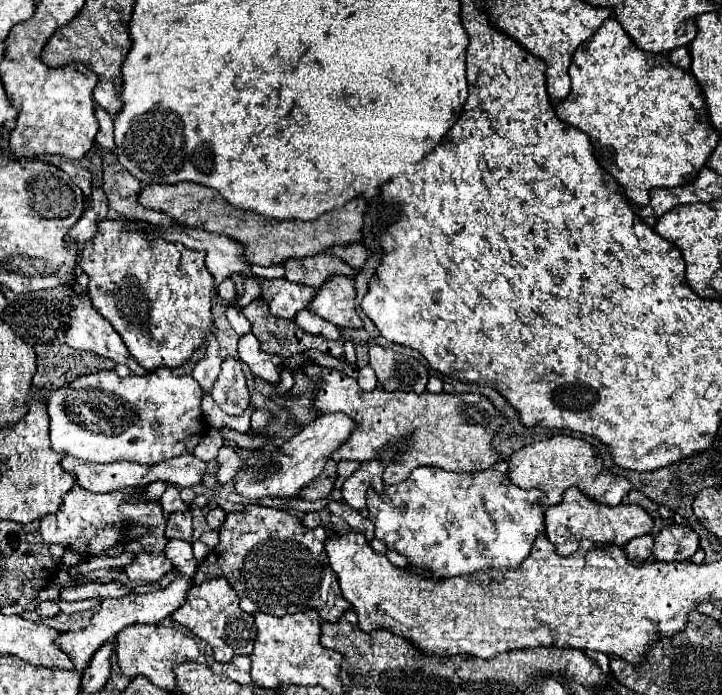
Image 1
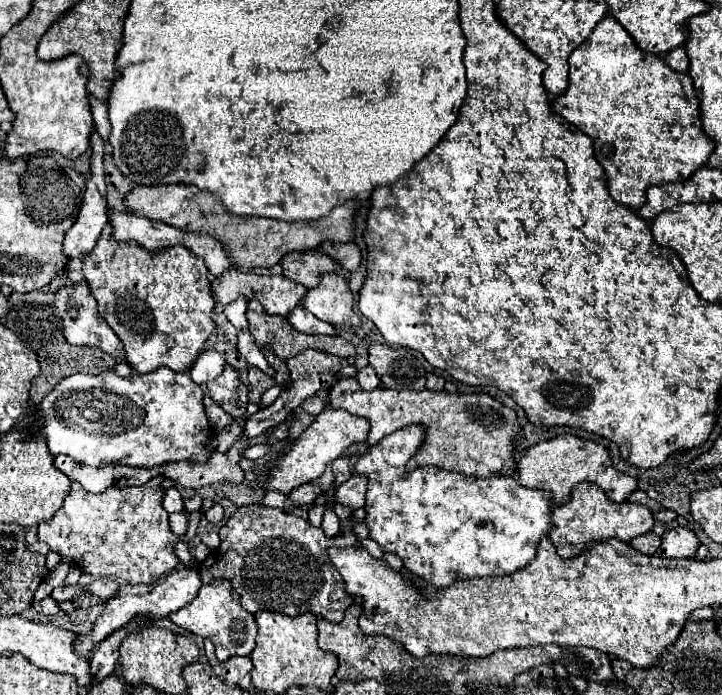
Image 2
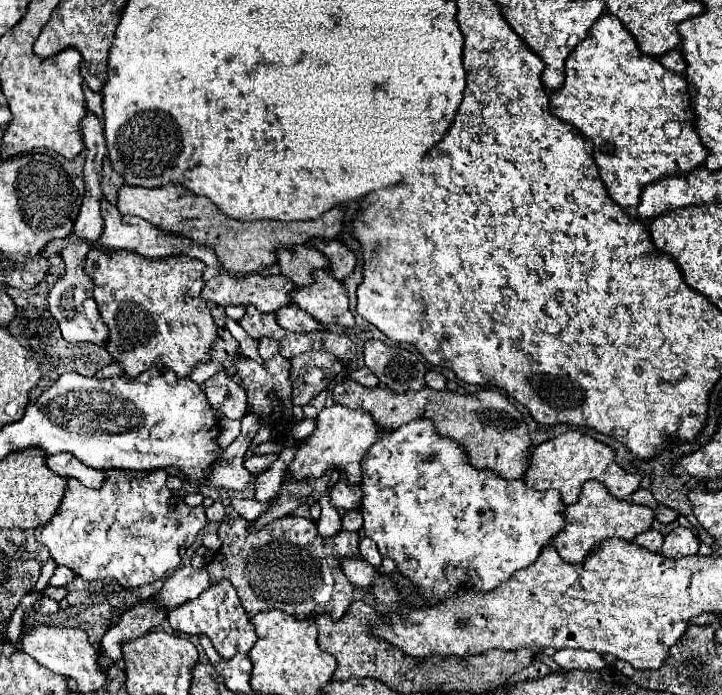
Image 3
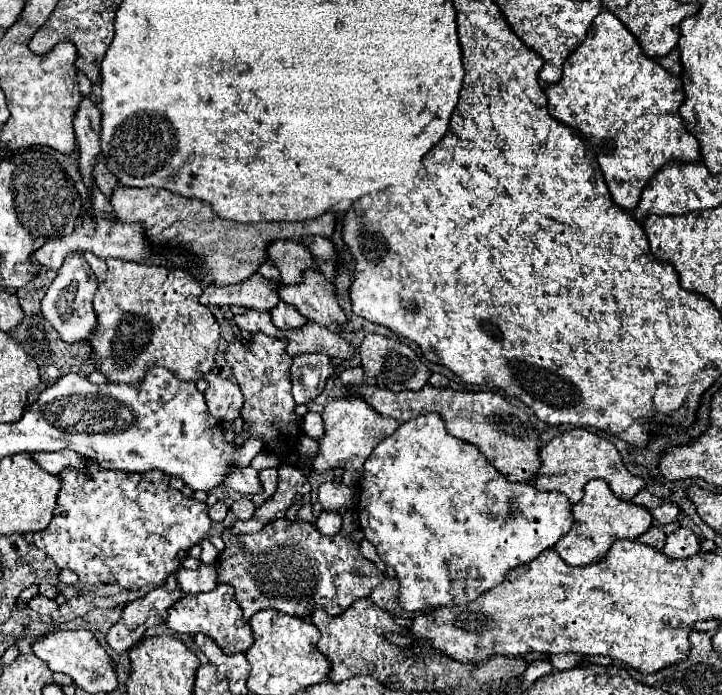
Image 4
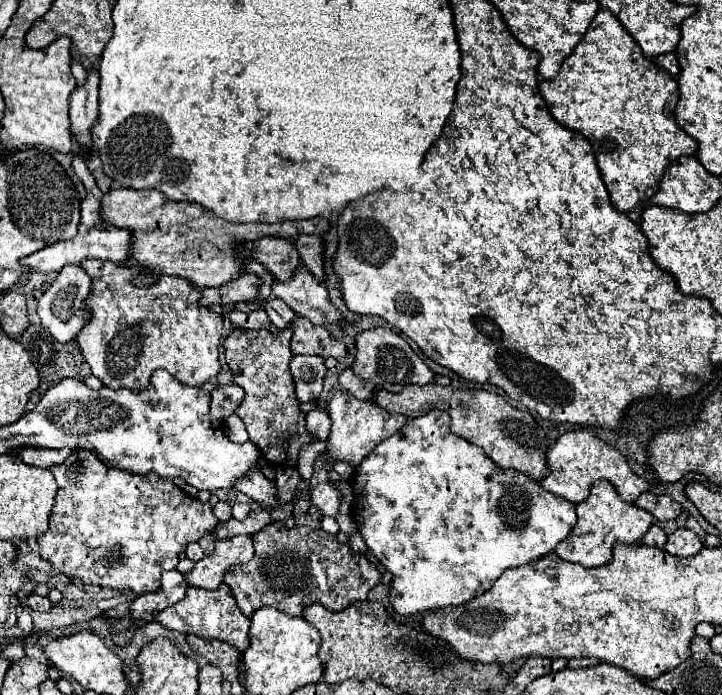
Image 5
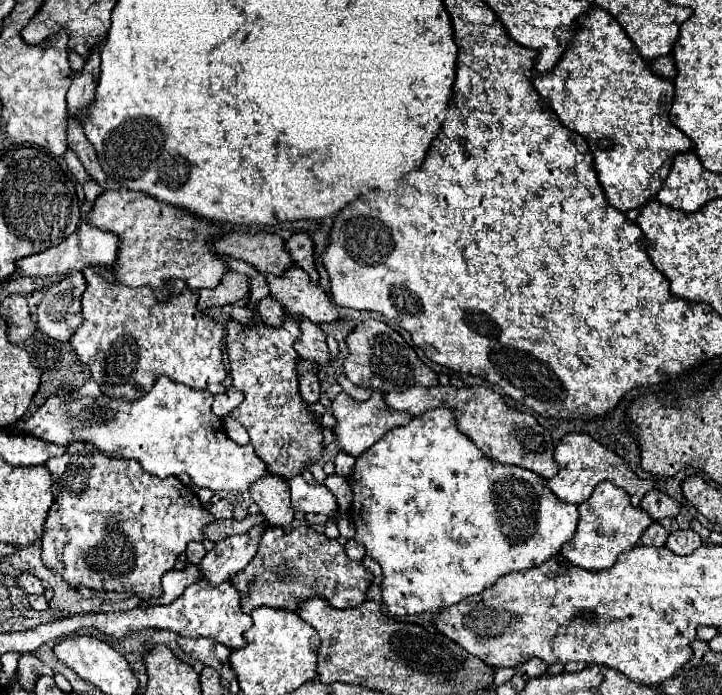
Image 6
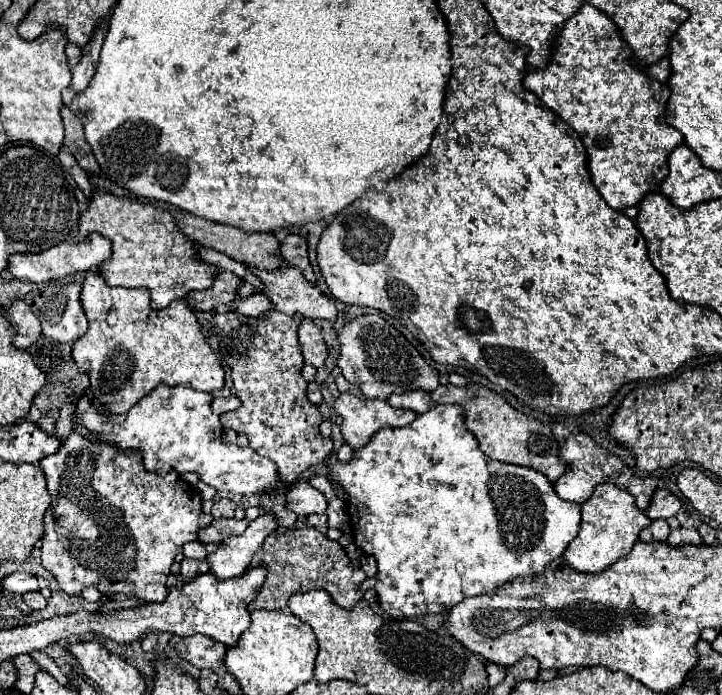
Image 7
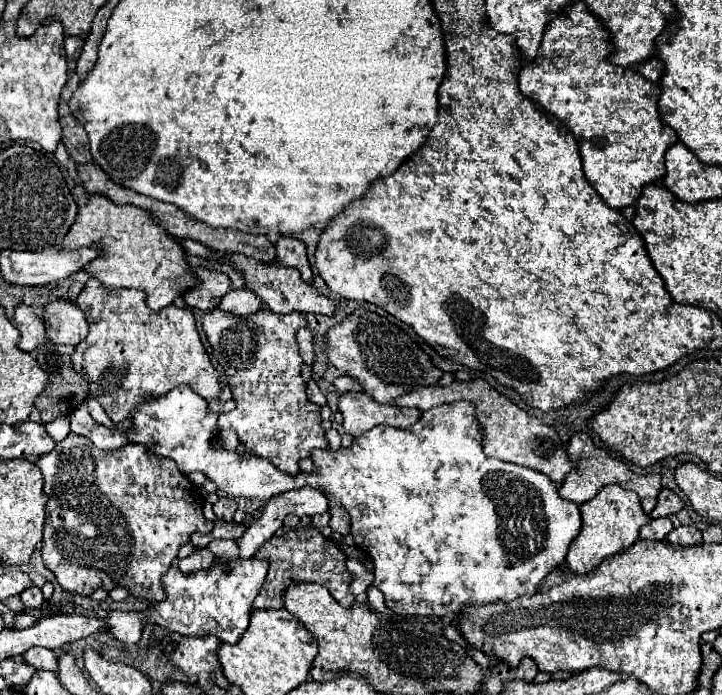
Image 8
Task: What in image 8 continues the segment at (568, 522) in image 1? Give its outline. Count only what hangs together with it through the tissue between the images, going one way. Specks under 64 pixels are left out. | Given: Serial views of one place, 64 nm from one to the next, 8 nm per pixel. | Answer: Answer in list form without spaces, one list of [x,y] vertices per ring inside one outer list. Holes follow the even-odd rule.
[[[618,484],[604,486],[594,496],[594,500],[588,500],[580,506],[580,512],[582,512],[582,530],[574,538],[566,554],[568,568],[574,574],[588,574],[590,570],[596,570],[606,556],[614,556],[630,548],[638,540],[640,528],[652,520],[648,514],[642,512],[638,496],[634,492],[620,488]]]

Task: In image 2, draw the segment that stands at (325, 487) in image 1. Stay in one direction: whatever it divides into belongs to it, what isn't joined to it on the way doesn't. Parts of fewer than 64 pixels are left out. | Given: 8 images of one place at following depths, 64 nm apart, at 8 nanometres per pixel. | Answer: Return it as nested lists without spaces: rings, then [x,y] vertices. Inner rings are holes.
[[[304,484],[304,486],[298,486],[296,490],[292,490],[290,494],[288,494],[288,498],[292,498],[294,502],[298,502],[298,504],[312,504],[318,496],[322,494],[322,488],[318,486],[318,484]]]

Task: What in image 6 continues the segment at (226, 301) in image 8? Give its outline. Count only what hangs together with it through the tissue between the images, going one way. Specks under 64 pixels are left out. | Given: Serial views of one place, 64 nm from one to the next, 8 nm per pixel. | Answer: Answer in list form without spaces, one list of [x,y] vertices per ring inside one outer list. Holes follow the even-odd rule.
[[[272,296],[260,300],[256,312],[262,316],[262,322],[264,322],[264,324],[274,326],[274,328],[282,326],[282,322],[284,322],[284,318],[286,318],[286,310],[284,310],[282,304],[280,304],[278,300],[274,300]]]

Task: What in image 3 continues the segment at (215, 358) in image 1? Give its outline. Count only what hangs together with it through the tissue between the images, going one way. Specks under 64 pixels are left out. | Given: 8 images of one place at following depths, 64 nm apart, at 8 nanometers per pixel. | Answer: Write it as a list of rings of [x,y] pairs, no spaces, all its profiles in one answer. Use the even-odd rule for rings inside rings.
[[[210,358],[208,362],[200,362],[198,366],[194,366],[190,378],[192,378],[194,382],[206,382],[208,378],[212,378],[212,376],[214,376],[216,372],[220,372],[220,370],[222,370],[222,364],[220,364],[218,360]]]

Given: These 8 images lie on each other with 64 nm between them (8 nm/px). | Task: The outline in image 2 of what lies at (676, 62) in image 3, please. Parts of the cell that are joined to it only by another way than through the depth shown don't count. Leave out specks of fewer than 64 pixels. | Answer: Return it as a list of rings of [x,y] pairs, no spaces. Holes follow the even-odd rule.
[[[684,46],[672,50],[666,54],[666,64],[672,68],[672,70],[678,70],[678,72],[688,72],[688,56],[686,56],[686,50]]]

